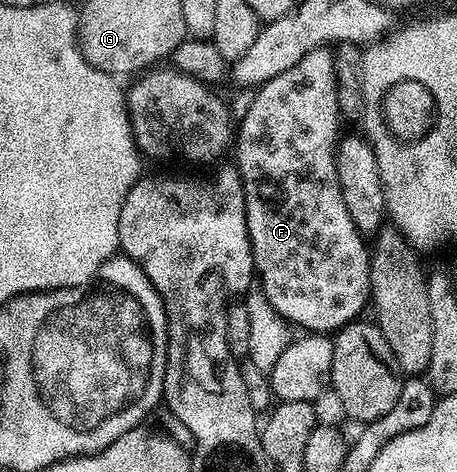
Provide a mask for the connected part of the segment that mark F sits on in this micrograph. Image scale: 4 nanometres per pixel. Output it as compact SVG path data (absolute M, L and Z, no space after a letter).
M319 46L312 50L309 53L306 53L304 57L294 66L290 66L288 70L284 73L278 74L277 77L270 78L269 81L266 81L264 84L259 85L255 89L256 97L248 104L248 109L244 112L244 117L240 120L240 133L238 131L234 136L234 146L236 144L236 161L234 161L235 167L238 169L240 174L240 180L244 183L244 201L246 202L246 222L248 223L248 237L252 243L252 262L254 265L255 275L258 277L259 287L266 294L266 298L270 302L270 306L274 306L274 310L278 310L278 314L284 317L285 321L289 325L297 324L300 327L300 330L307 330L312 334L332 334L337 330L344 327L346 324L351 324L357 319L356 316L364 308L364 300L366 304L366 297L369 295L369 284L368 284L368 266L369 266L369 257L370 257L370 248L369 245L364 245L362 234L357 231L354 226L352 219L350 218L350 212L346 210L346 202L342 202L342 190L338 186L338 174L336 173L336 146L338 143L338 135L336 136L336 131L339 130L340 124L342 125L342 117L340 111L338 110L338 90L336 89L336 57L334 55L333 49L328 46Z

